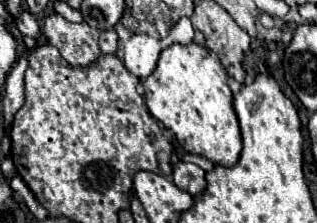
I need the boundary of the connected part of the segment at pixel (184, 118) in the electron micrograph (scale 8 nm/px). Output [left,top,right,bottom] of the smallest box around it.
[143,43,241,167]

